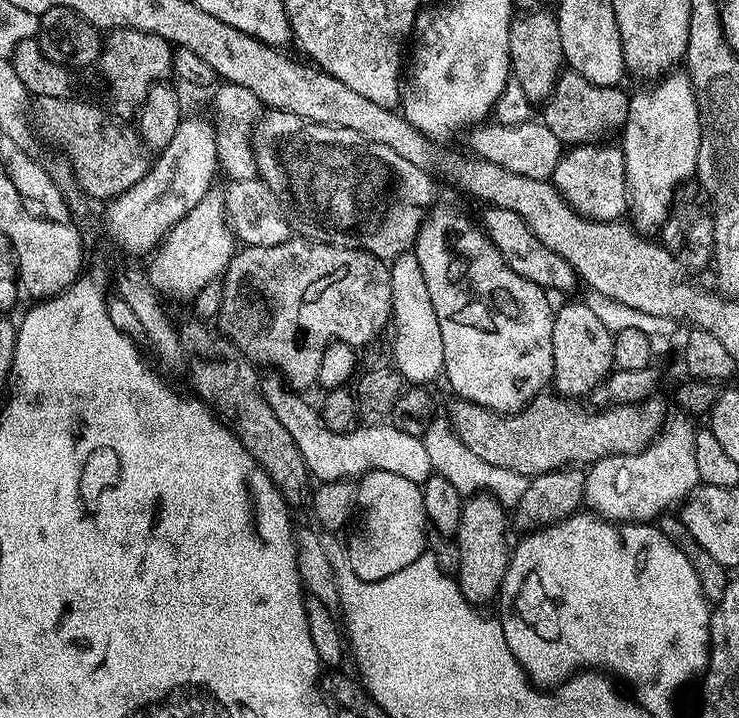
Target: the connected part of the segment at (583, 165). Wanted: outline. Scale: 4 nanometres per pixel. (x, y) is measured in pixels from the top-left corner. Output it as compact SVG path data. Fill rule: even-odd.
M591 142L589 144L577 144L569 147L561 156L558 166L554 166L550 177L552 184L566 198L566 202L578 214L582 214L591 220L620 220L629 211L628 183L626 182L626 162L624 161L623 147L608 142Z

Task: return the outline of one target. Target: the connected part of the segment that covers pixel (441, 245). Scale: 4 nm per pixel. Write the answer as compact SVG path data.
M437 203L435 207L433 207L431 211L429 211L427 215L425 215L424 224L422 225L422 227L420 227L420 232L416 236L414 253L417 256L418 262L421 263L422 273L425 275L426 278L427 289L430 290L430 299L434 304L434 313L437 315L438 326L441 327L442 345L445 351L443 375L446 378L448 376L449 386L457 392L455 395L457 397L460 397L461 399L474 402L478 406L486 406L487 408L489 408L490 410L494 410L495 412L521 412L521 410L524 409L524 407L528 405L528 403L530 403L531 400L533 400L534 397L539 394L539 392L543 392L549 387L552 378L552 367L554 366L554 304L551 304L551 302L548 301L549 293L545 291L545 289L538 287L537 284L535 284L534 282L530 282L526 278L522 278L522 274L514 274L514 270L510 270L508 268L508 263L504 261L504 259L502 258L502 254L492 244L492 240L488 237L488 233L484 231L483 227L481 227L479 223L471 224L471 222L468 221L467 214L464 212L459 212L459 210L456 209L455 206L452 204L439 204L440 203Z

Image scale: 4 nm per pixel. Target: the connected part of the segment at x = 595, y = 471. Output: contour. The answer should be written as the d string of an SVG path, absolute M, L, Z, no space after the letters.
M679 415L673 420L672 417L665 419L659 436L641 452L607 456L587 469L584 504L595 515L617 522L652 522L683 505L696 491L700 484L698 465L694 459L697 429L692 428L687 415Z

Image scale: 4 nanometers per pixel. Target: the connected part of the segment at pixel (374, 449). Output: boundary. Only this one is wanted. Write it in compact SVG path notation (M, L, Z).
M269 373L264 374L259 381L262 396L275 412L278 421L288 428L288 433L304 458L309 475L319 483L358 478L374 469L388 470L419 485L423 485L433 475L430 457L419 435L414 436L396 426L384 424L388 422L368 422L372 424L366 426L360 424L349 432L330 430L314 404L312 406L290 390L279 373Z

